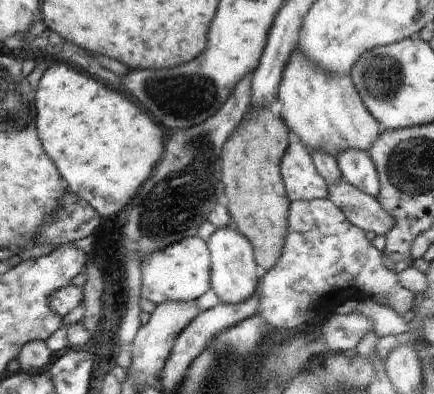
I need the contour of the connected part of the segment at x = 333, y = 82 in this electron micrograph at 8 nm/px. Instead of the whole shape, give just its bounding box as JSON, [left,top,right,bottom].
[276,50,380,157]

